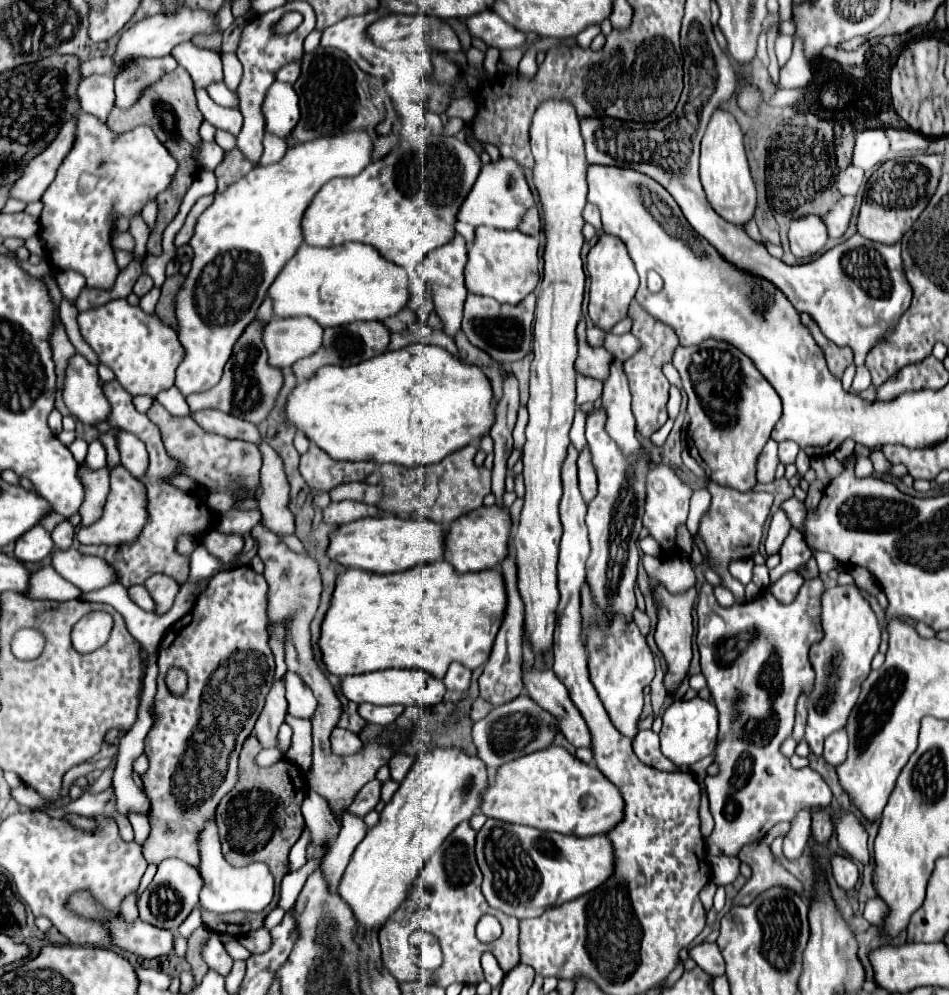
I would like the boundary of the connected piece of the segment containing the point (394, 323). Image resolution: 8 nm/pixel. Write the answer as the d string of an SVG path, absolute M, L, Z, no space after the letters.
M404 309L397 315L386 318L386 320L384 320L384 324L386 324L386 328L388 328L390 332L398 332L398 330L406 330L409 324L416 321L416 314L412 311L410 312L410 310Z

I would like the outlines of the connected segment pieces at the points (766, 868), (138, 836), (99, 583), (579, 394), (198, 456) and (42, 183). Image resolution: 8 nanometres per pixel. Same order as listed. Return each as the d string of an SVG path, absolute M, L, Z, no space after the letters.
M764 840L746 844L746 848L738 852L738 860L746 862L752 868L752 876L734 898L736 906L748 906L758 894L762 894L762 890L774 886L784 886L792 892L798 892L798 896L804 896L802 882L796 880L784 866L774 862L770 846Z
M132 814L132 816L130 816L130 824L132 824L132 828L134 828L134 842L136 842L136 844L144 844L144 840L146 840L148 834L150 834L148 818L146 818L146 816L140 816L140 814Z
M56 550L52 554L54 570L78 586L82 592L92 592L118 582L116 570L98 556L84 556L78 550Z
M581 374L576 375L576 404L594 402L602 394L602 382L594 378L582 378Z
M158 402L152 404L148 410L148 418L160 428L162 442L170 456L176 456L186 466L186 476L194 478L198 484L204 484L208 488L230 488L230 484L240 478L244 480L248 490L260 488L260 466L262 466L262 452L256 444L242 442L242 440L230 440L222 438L218 434L210 434L202 430L192 418L178 418L172 416L164 406Z
M72 116L60 128L54 142L24 168L24 174L22 178L16 180L10 196L24 202L40 200L46 188L52 184L58 166L68 156L68 150L74 146L74 140L76 140L76 116Z

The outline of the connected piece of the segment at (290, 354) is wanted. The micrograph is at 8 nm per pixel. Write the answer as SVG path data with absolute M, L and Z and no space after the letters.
M304 316L272 318L264 326L262 342L266 342L268 364L272 364L272 368L286 368L320 348L322 328Z

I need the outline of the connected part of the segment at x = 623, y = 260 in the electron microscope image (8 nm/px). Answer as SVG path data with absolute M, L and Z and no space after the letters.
M602 234L596 246L588 252L586 269L590 278L588 315L598 328L610 330L616 322L626 318L628 304L638 290L638 274L628 256L626 244L612 234Z

